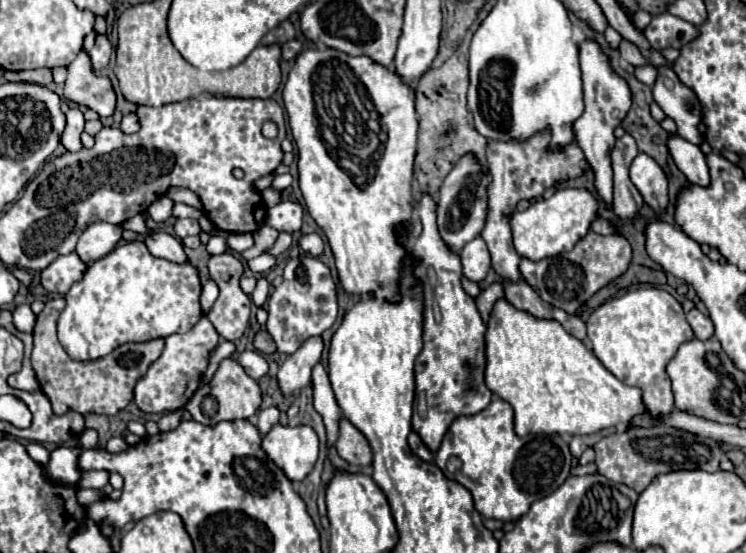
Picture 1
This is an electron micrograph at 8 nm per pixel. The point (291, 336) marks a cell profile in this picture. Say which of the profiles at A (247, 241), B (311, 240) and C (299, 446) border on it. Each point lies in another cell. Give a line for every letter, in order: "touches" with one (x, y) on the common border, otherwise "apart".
A: apart
B: touches (312, 256)
C: apart

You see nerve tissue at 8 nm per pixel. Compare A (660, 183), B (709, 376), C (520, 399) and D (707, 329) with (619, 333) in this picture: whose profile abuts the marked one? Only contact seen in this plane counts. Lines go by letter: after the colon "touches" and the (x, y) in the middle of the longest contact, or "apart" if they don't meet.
A: apart
B: touches (668, 374)
C: touches (619, 378)
D: touches (689, 325)

